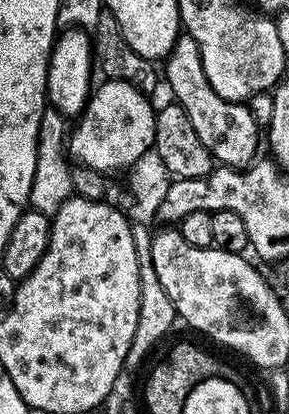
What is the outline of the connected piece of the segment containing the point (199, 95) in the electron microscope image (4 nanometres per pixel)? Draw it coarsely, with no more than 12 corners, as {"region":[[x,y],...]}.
{"region":[[186,33],[165,83],[216,164],[246,169],[261,128],[246,102],[210,88]]}

